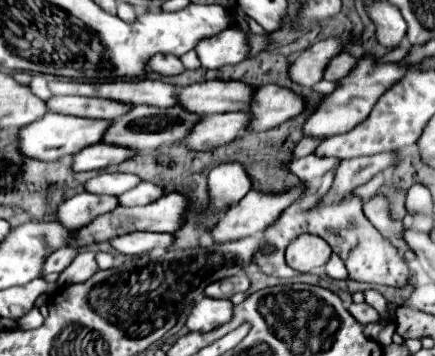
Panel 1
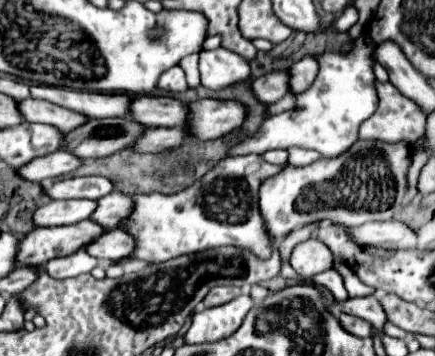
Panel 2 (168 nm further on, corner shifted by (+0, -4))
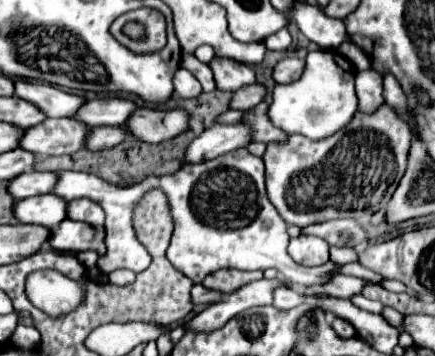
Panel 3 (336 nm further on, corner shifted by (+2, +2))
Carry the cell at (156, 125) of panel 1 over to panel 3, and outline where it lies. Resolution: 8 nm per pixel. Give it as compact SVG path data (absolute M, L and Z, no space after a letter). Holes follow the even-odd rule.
M46 118L36 126L24 130L20 138L20 148L40 156L60 156L74 154L82 150L82 140L86 138L88 128L70 118Z

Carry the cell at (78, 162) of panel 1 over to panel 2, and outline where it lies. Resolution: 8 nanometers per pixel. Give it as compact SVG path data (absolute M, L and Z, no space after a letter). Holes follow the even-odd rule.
M60 150L56 154L48 154L44 158L34 158L28 162L28 166L22 166L18 172L20 176L32 180L32 182L46 182L48 178L58 178L64 174L70 174L72 170L80 168L82 160L74 154L68 154L66 150Z

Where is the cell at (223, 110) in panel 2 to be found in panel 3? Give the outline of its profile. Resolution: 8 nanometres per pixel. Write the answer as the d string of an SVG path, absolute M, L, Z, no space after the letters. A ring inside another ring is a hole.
M136 108L126 120L126 130L142 142L162 142L178 136L186 128L186 112L180 110L154 110L154 108Z

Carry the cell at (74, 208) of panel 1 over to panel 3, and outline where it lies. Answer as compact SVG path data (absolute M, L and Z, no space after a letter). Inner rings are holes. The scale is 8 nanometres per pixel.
M54 194L30 196L18 200L12 212L20 224L40 224L46 228L54 228L54 224L60 224L66 218L66 202L58 200L58 196Z

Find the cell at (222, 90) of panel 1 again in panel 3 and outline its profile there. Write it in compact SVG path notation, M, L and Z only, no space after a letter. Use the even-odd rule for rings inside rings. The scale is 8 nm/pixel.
M94 98L84 102L78 112L74 112L70 118L86 124L88 128L96 126L122 126L124 120L128 120L130 112L136 106L128 100L120 98Z

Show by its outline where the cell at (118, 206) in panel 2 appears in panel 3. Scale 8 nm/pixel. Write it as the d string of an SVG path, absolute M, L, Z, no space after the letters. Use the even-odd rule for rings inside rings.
M82 198L70 200L66 204L66 218L86 222L92 228L102 228L104 226L104 212L92 200L82 200Z

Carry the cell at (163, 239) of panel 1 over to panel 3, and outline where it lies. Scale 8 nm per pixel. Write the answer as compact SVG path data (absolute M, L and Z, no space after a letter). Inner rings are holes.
M62 220L54 230L50 230L48 244L54 250L88 250L90 242L94 238L96 230L90 228L88 224L78 224L74 220Z

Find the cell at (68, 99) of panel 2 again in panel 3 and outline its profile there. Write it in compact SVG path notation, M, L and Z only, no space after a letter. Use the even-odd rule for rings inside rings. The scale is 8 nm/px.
M14 80L16 96L34 104L46 114L46 118L64 118L78 110L84 98L68 94L52 84L38 84L30 80Z

